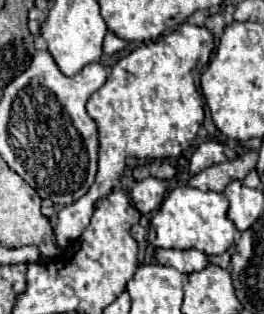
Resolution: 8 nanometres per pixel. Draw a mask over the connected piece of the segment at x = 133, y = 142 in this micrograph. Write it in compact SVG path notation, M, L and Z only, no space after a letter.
M182 24L156 42L142 44L112 66L106 84L86 104L88 116L98 128L98 174L90 190L56 216L54 234L60 248L70 246L88 226L98 200L108 196L126 168L126 158L178 158L190 148L204 120L204 100L196 88L194 70L206 66L214 50L214 38L204 26Z

